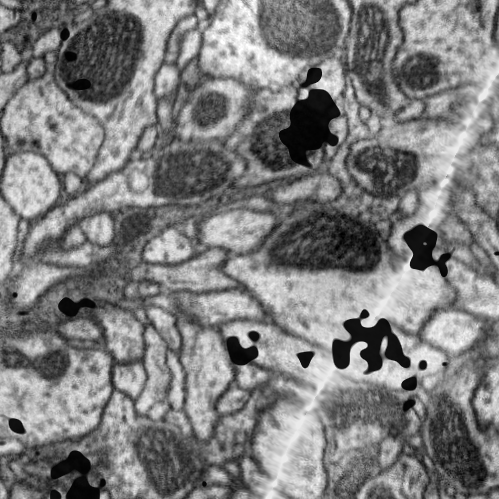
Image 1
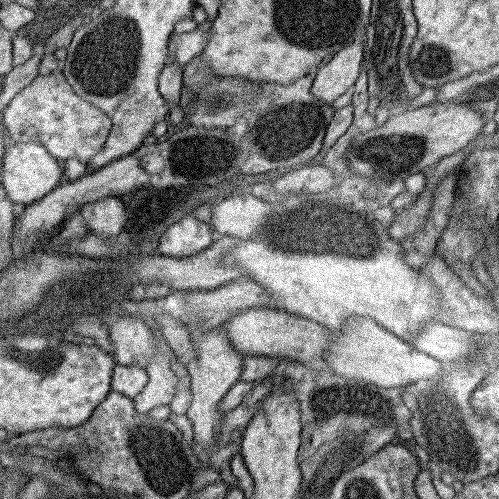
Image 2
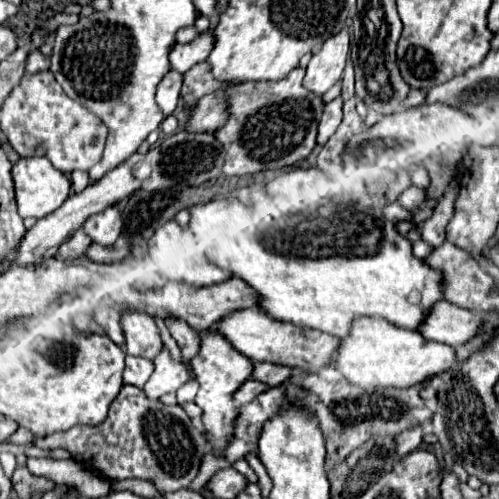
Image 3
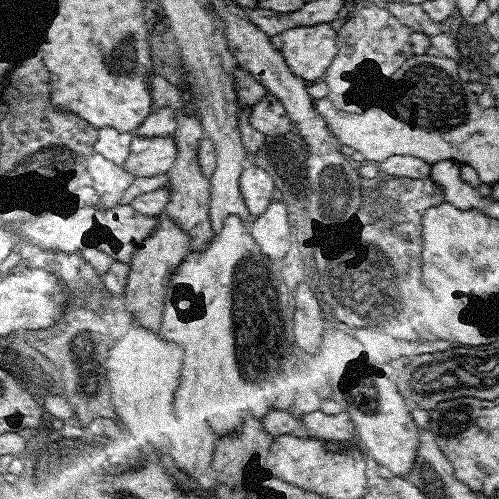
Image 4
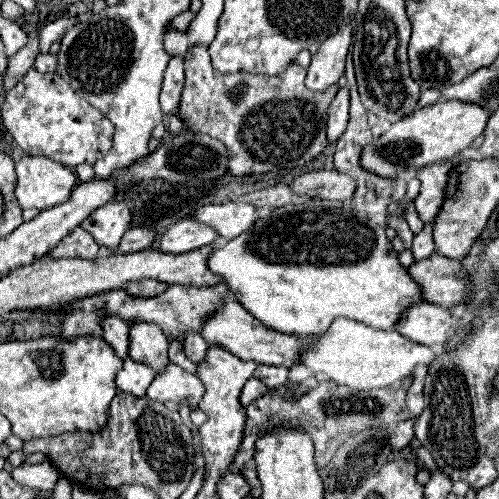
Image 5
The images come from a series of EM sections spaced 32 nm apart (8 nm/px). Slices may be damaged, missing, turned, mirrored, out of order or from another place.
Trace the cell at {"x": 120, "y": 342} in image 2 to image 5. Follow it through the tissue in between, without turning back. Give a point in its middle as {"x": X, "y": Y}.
{"x": 148, "y": 346}

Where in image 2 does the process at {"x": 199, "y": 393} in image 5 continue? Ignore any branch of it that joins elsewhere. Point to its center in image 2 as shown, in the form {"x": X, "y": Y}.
{"x": 163, "y": 387}

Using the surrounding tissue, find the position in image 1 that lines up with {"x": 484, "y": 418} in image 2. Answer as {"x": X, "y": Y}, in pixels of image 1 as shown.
{"x": 488, "y": 424}

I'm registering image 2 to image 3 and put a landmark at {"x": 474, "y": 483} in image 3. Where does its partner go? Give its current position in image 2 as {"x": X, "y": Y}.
{"x": 448, "y": 479}

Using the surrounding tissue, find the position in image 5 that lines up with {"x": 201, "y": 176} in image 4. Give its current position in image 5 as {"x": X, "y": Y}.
{"x": 166, "y": 292}

